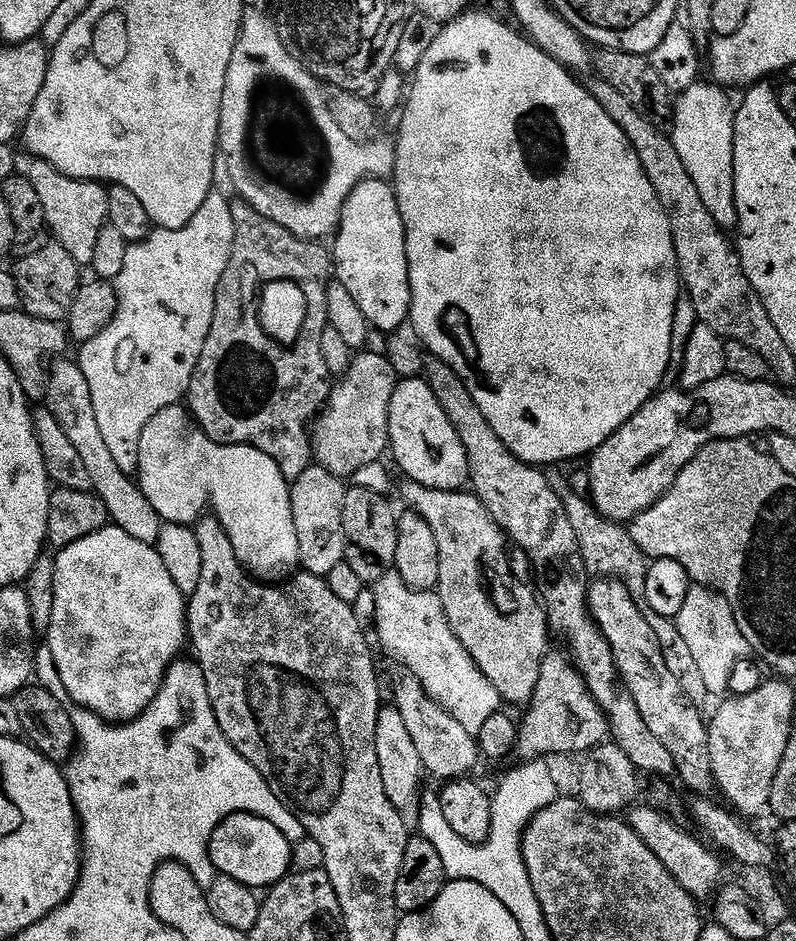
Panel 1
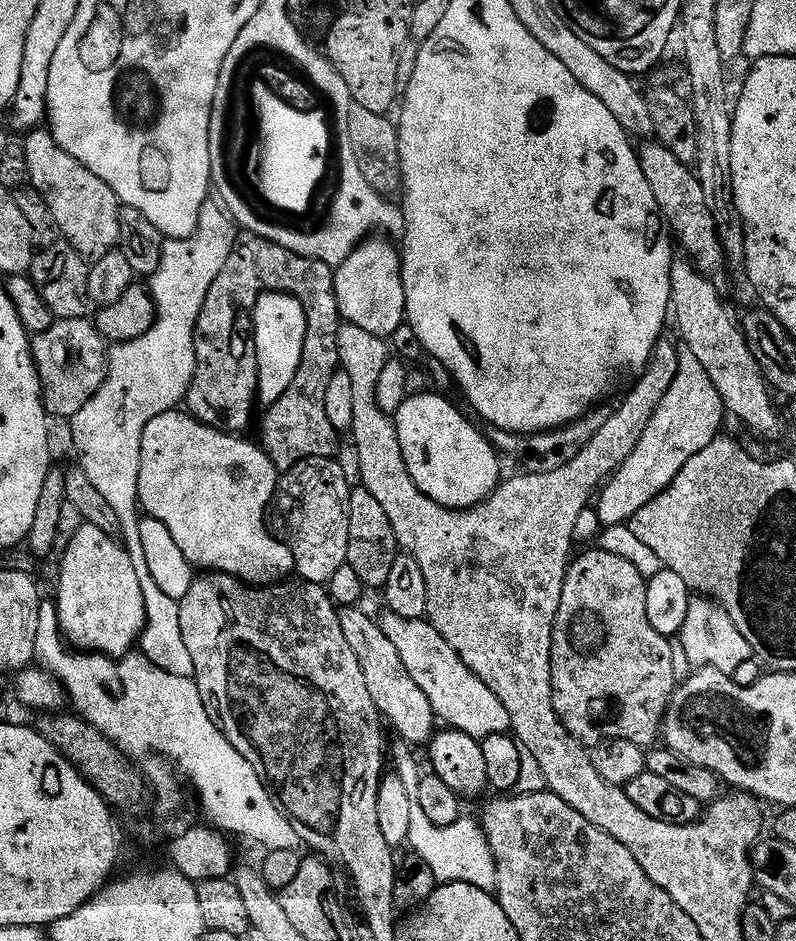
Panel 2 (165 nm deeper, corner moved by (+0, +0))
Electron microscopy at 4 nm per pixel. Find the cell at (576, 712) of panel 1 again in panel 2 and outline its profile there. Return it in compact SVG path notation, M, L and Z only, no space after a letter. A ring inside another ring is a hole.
M595 550L579 556L580 553L569 563L562 602L552 627L554 710L566 730L585 746L599 746L610 740L655 745L661 739L664 715L678 685L674 678L671 639L654 630L647 618L648 580L625 558L615 554Z

